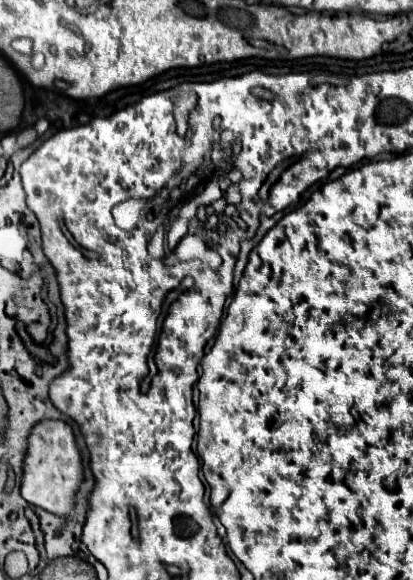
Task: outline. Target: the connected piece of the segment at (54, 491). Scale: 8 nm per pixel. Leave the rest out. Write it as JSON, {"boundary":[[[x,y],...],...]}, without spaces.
{"boundary":[[[40,420],[30,428],[22,466],[22,498],[52,514],[68,516],[74,510],[74,492],[82,482],[82,458],[72,428],[62,420]]]}

